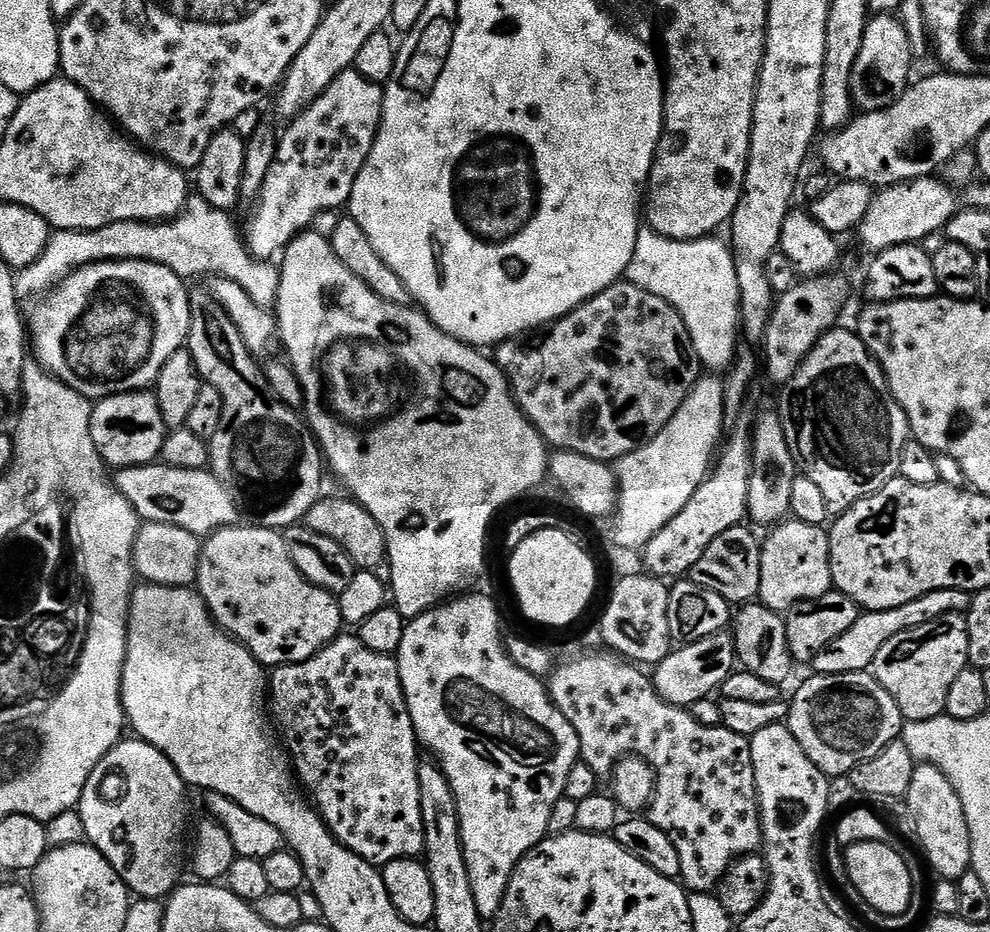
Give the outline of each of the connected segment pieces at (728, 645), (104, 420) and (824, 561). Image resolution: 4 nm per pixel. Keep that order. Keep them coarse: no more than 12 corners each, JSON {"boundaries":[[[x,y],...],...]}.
{"boundaries":[[[725,630],[673,647],[651,677],[667,704],[691,709],[737,668]],[[155,395],[95,401],[90,434],[105,465],[153,463],[166,429]],[[823,527],[763,537],[759,603],[787,614],[833,591]]]}

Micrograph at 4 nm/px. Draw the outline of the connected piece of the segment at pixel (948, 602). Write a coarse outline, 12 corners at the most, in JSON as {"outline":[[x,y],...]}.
{"outline":[[934,590],[861,611],[810,665],[818,676],[869,671],[878,650],[914,626],[967,613],[972,596]]}

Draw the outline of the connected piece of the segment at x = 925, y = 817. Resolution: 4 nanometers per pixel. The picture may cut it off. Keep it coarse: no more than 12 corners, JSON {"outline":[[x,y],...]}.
{"outline":[[917,763],[907,804],[918,848],[941,880],[972,867],[962,798]]}

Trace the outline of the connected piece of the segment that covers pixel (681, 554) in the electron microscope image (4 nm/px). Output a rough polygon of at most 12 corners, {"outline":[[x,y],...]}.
{"outline":[[731,429],[694,498],[642,549],[665,582],[749,515],[753,429]]}

